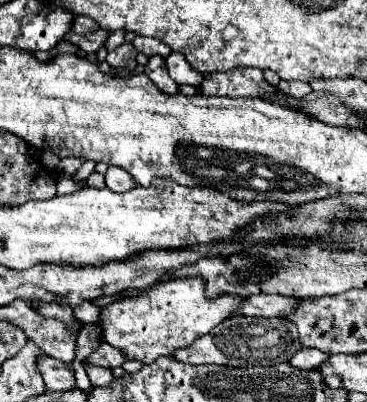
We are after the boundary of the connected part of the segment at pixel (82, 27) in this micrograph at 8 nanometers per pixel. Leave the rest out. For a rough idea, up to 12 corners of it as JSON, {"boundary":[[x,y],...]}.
{"boundary":[[88,16],[72,22],[72,32],[88,34],[98,30],[98,24]]}

